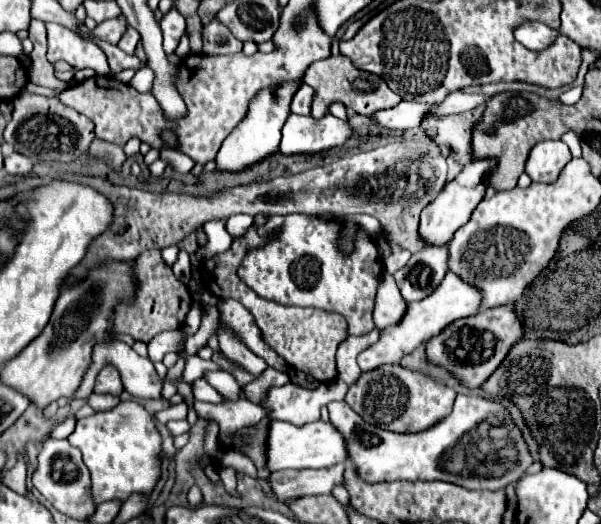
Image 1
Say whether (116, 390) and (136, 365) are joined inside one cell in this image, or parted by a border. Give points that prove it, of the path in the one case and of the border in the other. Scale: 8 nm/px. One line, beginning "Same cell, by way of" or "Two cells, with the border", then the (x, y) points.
Two cells, with the border (93, 392), (98, 372), (110, 365), (116, 367), (116, 370), (120, 373), (124, 394)

